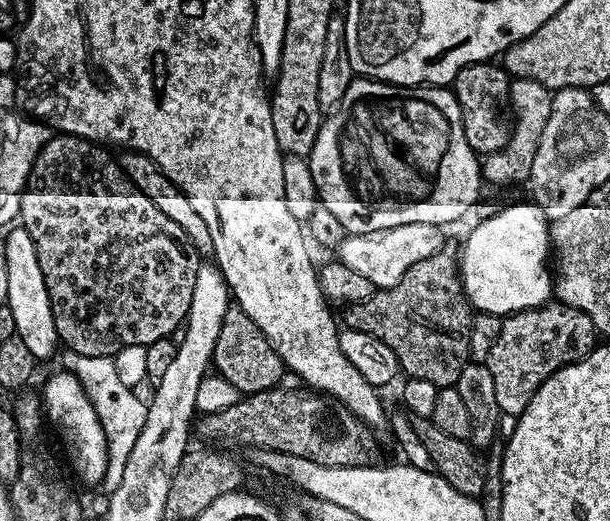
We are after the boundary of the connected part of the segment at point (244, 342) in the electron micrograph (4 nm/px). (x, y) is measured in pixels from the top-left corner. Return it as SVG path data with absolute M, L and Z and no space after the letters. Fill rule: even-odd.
M239 308L228 309L222 320L222 328L212 353L212 366L215 373L230 380L230 384L234 384L241 395L277 389L281 385L280 377L286 374L285 364L278 352L274 352L270 340L266 340L258 324L254 324L254 320L250 320L250 316L246 316L246 312Z

